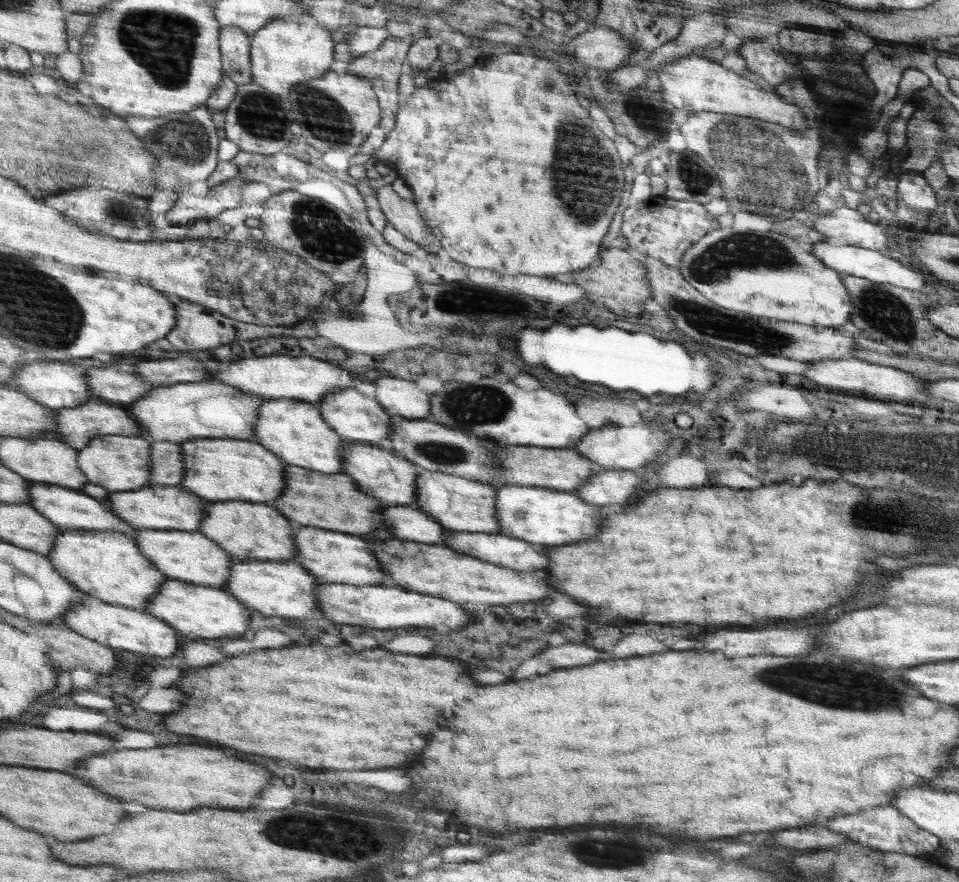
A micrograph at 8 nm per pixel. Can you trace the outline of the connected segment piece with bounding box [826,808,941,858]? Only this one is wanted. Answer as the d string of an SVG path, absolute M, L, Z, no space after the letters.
M872 808L866 812L858 812L854 816L840 816L838 820L828 820L826 822L830 830L836 830L838 833L848 835L854 842L874 850L884 850L884 852L898 852L910 854L922 858L932 853L932 850L938 849L941 839L920 828L914 821L906 817L896 808Z

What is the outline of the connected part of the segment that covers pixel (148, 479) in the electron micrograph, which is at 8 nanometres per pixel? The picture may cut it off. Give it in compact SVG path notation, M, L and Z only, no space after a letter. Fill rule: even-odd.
M106 435L81 449L81 468L94 485L110 492L138 491L153 486L153 445L142 436Z

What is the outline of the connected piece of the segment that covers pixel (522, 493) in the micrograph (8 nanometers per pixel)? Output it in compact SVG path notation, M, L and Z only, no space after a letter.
M518 485L497 489L497 518L501 534L537 545L558 546L588 540L600 532L602 516L599 506L582 500L576 492Z

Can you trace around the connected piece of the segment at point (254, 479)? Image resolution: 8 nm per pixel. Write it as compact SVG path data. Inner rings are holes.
M194 439L182 443L188 480L182 486L207 501L272 503L285 491L286 462L256 440Z

